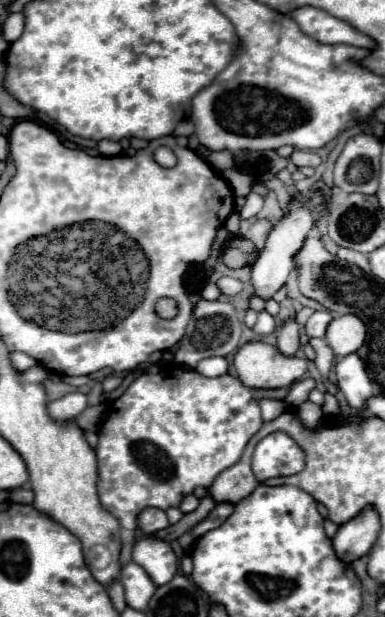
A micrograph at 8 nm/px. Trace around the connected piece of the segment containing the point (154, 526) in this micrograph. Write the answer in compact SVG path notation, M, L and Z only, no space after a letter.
M150 507L150 509L142 509L142 513L138 515L138 529L142 529L144 533L158 533L158 531L166 529L168 525L170 523L162 509Z

